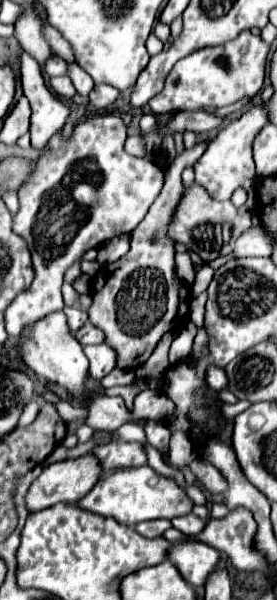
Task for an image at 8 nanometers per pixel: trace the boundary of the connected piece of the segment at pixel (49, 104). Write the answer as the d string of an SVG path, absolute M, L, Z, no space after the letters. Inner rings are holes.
M25 51L19 53L19 75L23 95L31 105L31 147L43 149L51 135L63 129L69 119L69 107L53 97L43 81L39 63Z

